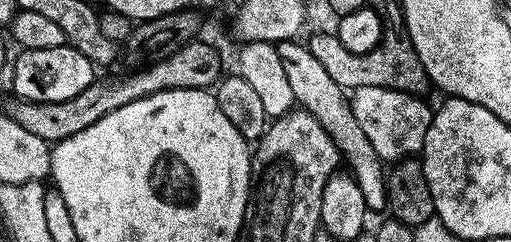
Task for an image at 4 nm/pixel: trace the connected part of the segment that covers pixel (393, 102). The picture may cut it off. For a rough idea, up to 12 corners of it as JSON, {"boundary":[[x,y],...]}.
{"boundary":[[362,86],[350,101],[384,162],[421,153],[425,99]]}

